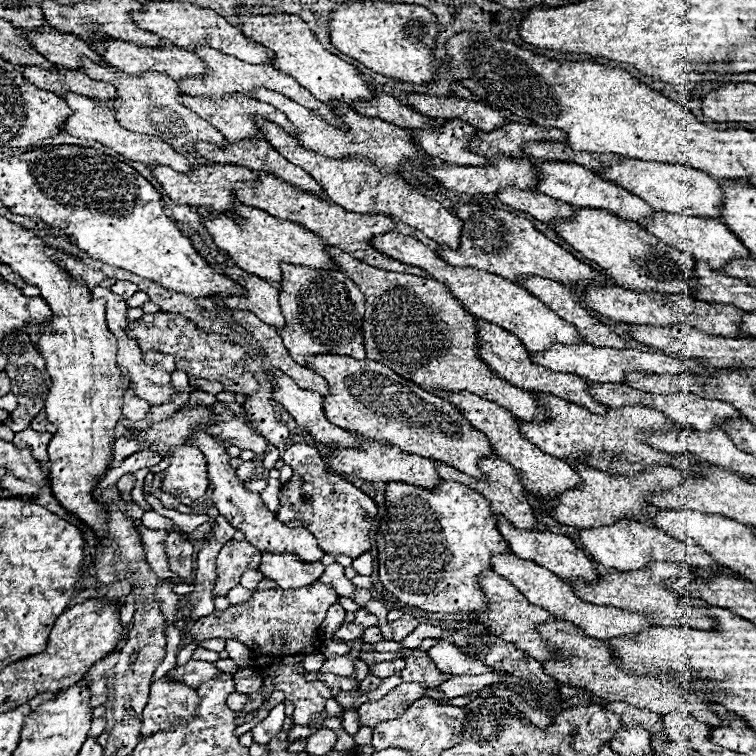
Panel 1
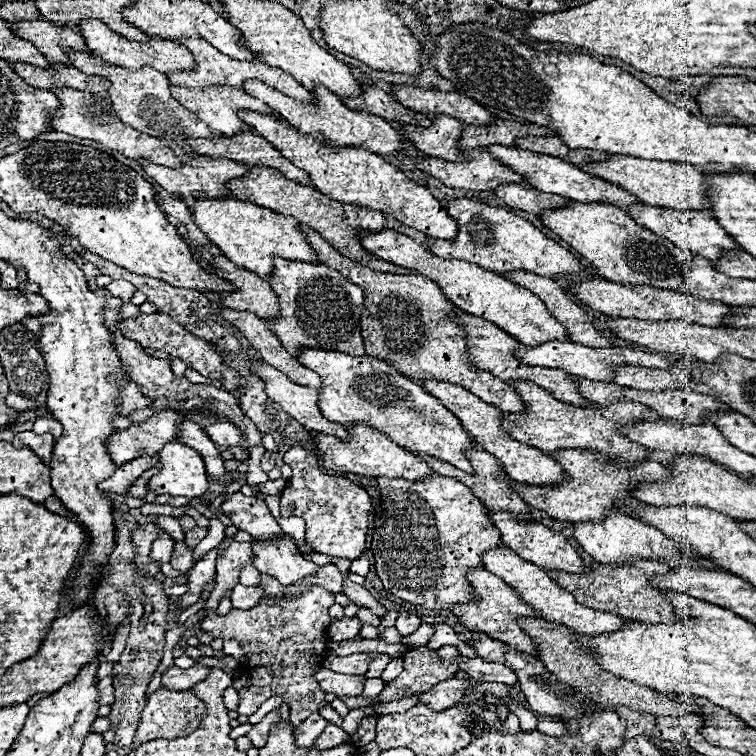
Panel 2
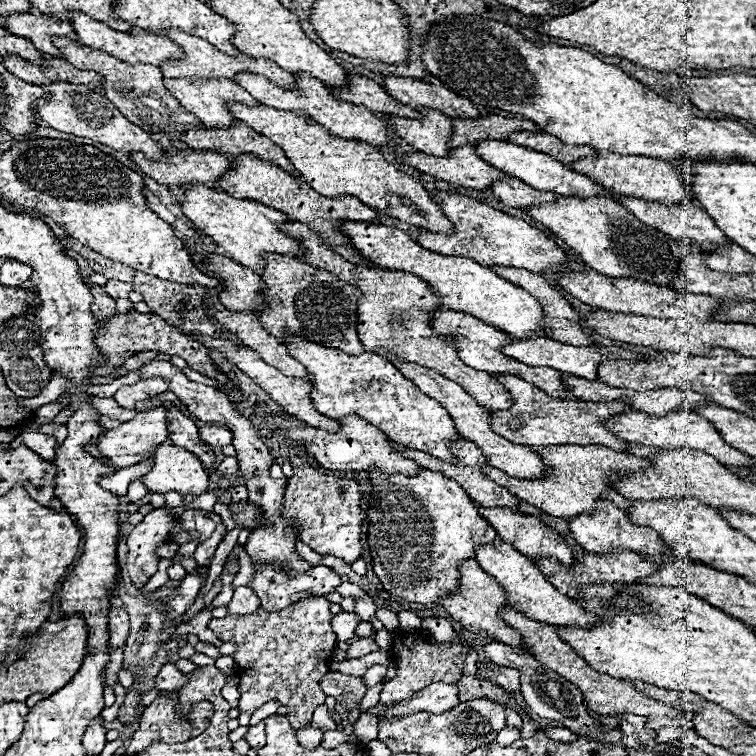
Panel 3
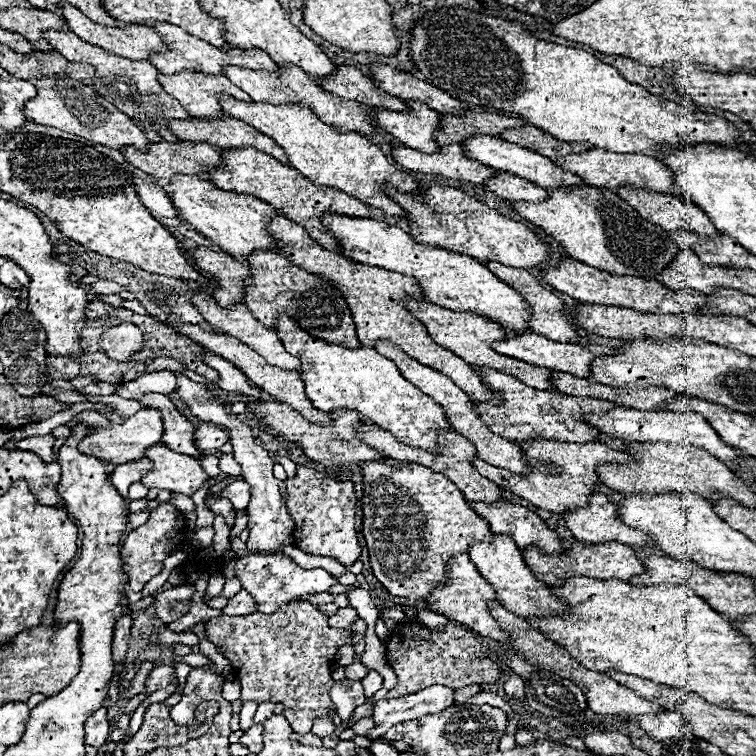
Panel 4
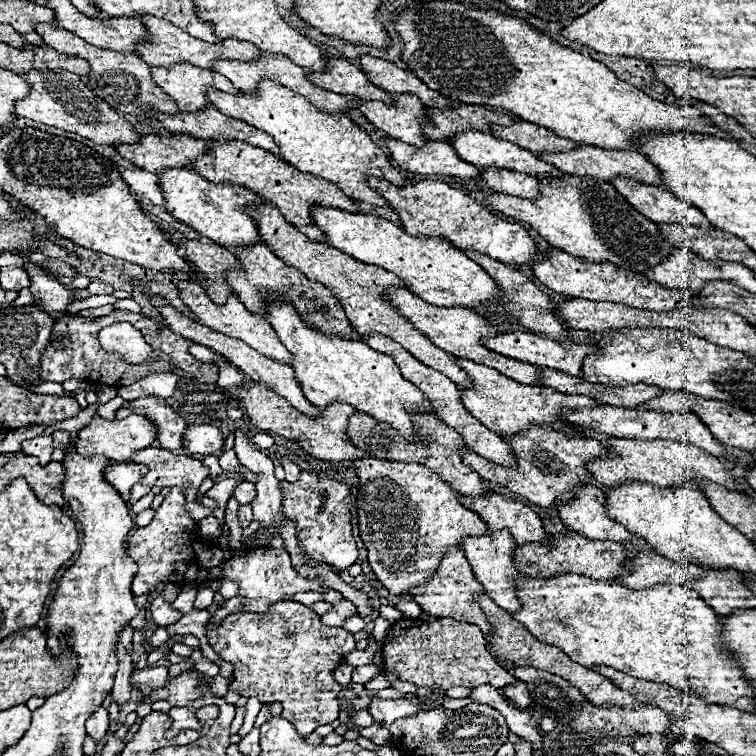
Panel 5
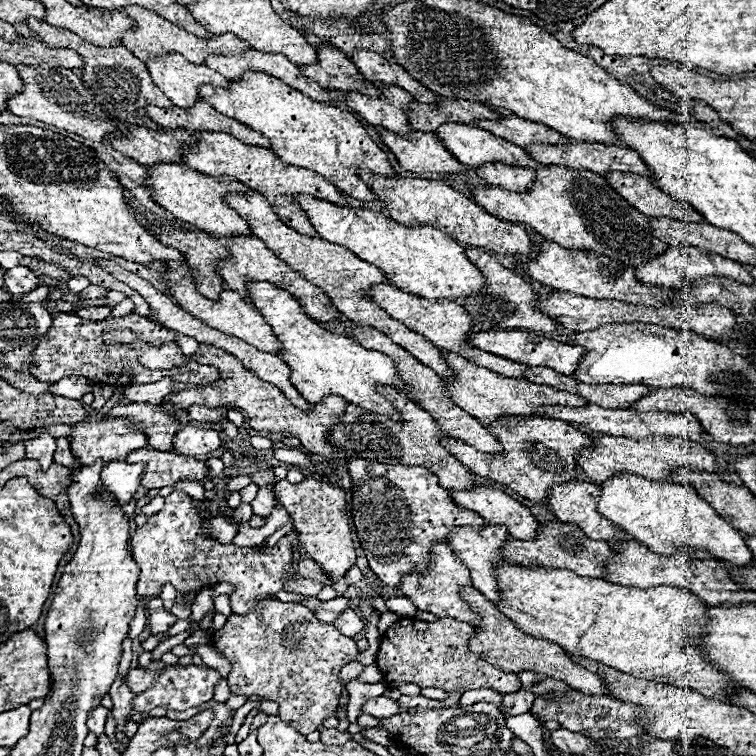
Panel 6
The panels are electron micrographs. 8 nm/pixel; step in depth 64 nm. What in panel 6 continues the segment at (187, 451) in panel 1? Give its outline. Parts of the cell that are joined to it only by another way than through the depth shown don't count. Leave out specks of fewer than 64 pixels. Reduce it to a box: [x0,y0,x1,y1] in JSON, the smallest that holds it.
[124,448,206,490]

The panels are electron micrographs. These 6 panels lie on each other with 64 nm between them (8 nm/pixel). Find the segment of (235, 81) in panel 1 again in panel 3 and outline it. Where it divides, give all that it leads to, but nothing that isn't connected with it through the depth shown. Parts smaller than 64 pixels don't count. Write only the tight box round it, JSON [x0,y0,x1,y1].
[160,30,294,88]

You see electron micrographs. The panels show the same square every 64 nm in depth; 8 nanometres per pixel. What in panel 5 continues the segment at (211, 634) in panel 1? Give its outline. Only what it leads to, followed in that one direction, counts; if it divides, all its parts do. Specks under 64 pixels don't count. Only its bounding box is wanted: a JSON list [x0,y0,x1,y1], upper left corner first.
[206,602,356,736]

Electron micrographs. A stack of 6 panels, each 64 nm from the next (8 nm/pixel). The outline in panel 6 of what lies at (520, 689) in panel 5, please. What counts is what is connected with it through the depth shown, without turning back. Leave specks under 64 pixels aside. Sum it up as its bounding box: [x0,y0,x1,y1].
[504,690,534,718]

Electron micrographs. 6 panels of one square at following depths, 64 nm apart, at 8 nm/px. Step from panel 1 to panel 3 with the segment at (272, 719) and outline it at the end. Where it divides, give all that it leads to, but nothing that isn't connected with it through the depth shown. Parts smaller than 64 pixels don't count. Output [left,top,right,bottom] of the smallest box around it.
[244,720,266,750]

